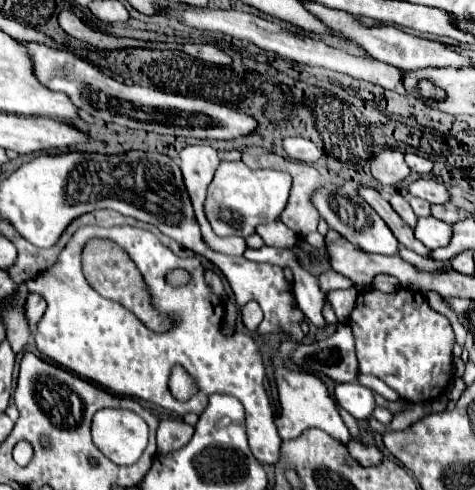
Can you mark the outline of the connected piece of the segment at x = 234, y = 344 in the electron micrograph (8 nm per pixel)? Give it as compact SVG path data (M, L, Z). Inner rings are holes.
M81 227L63 249L63 255L59 255L57 265L49 267L37 279L27 281L27 287L29 291L39 291L47 301L47 311L37 323L37 331L33 335L37 349L47 359L115 393L151 401L163 409L175 411L181 417L187 413L201 415L209 395L213 393L233 395L245 407L247 437L255 459L259 463L277 463L281 437L277 433L273 407L263 385L265 363L259 353L259 345L251 335L221 333L225 309L221 299L207 285L203 265L197 257L177 257L161 245L153 233L135 227ZM97 237L115 241L131 257L143 275L153 307L173 321L169 331L151 331L121 303L101 297L87 283L81 271L81 253L83 247ZM173 267L191 271L191 285L179 289L167 287L165 273ZM175 365L181 365L199 389L187 401L175 399L169 389L169 377Z

